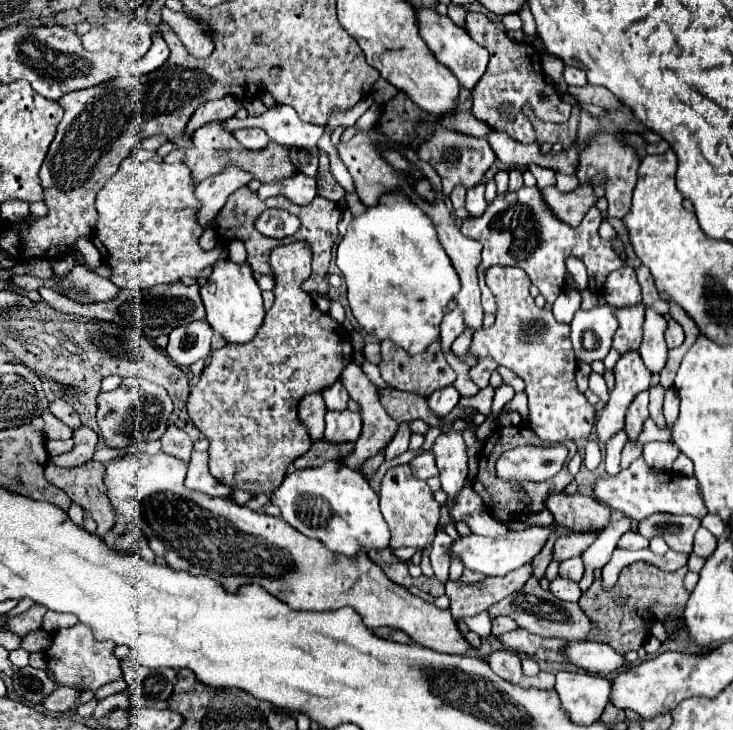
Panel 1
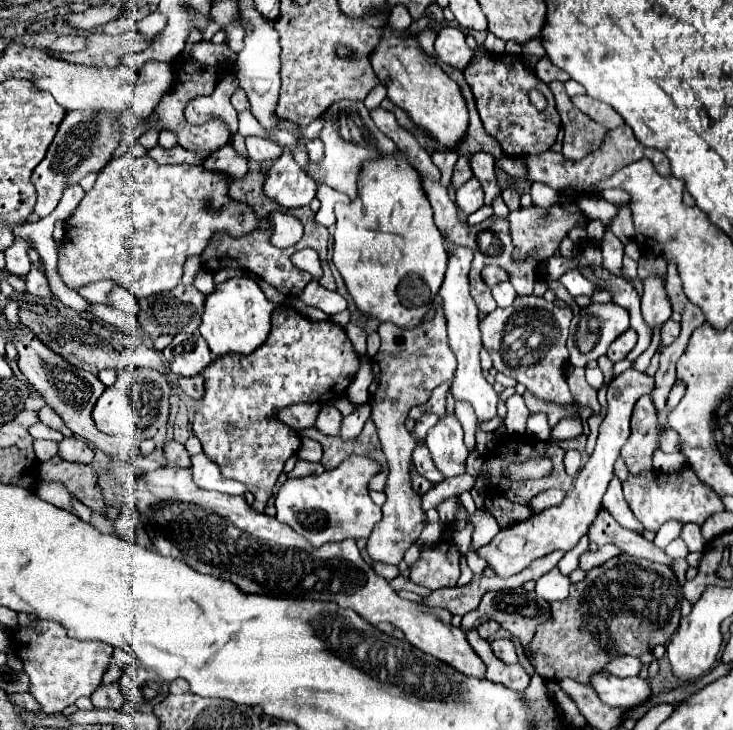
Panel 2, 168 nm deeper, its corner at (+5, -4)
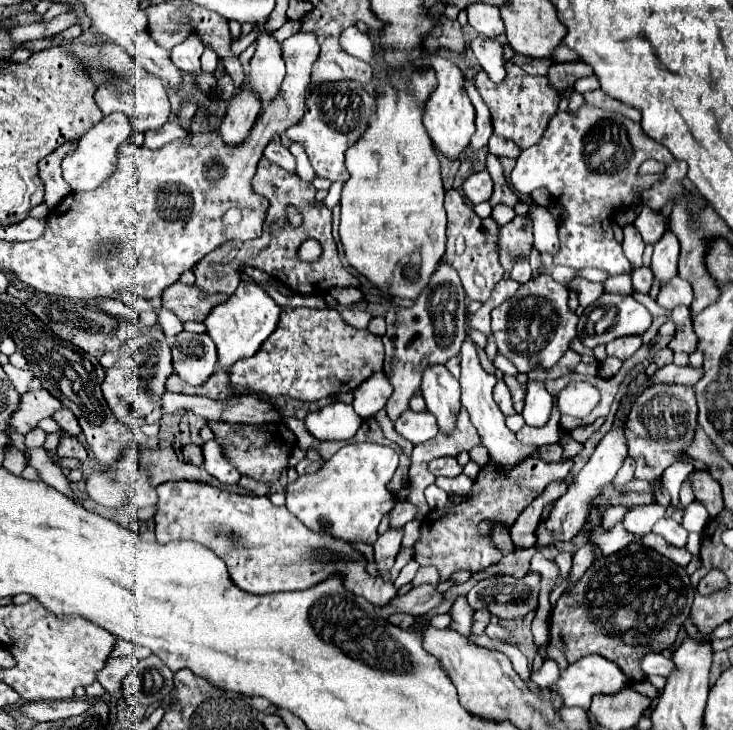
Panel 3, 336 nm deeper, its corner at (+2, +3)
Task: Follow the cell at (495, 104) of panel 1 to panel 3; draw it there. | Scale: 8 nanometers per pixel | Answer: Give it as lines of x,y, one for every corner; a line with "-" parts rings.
507,62
507,76
501,84
491,82
487,78
487,74
481,70
475,78
475,86
491,110
495,134
499,134
507,140
513,140
519,148
527,148
527,146
533,146
535,142
539,142
541,134
547,128
549,118
559,108
559,96
547,84
545,76
525,74
525,70
521,70
519,66
515,66
511,62

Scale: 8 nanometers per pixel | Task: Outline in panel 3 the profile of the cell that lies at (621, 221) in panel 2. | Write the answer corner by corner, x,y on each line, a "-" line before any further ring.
625,226
623,232
625,232
625,240
623,240
623,252
625,252
625,256
629,258
631,264
635,264
635,266
643,266
641,256
643,256
645,242
643,242
639,230
637,230
635,226

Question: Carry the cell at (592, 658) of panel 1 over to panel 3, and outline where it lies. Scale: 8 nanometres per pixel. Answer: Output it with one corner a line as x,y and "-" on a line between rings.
647,654
643,660
641,660
641,668
643,672
649,676
649,674
659,674
659,676
667,676
671,674
671,670
675,670
675,662
671,662
671,658
665,658
663,654

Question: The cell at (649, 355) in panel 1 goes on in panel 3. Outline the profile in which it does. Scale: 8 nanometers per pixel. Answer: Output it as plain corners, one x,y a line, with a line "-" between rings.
667,230
659,242
655,242
651,270
655,278
663,284
677,274
677,258
679,258
679,240
671,230

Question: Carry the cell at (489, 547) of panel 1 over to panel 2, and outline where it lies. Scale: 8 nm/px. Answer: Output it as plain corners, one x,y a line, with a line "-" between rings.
630,367
624,373
620,373
618,377
614,377
614,381
608,385
608,415
604,417
604,421
600,425
596,449
590,455
588,463
580,469
580,473
574,481
574,489
568,491
566,499
560,505
544,509
538,515
532,515
530,519
516,523
510,529
502,529
488,545
478,549
478,555
486,561
486,565
498,577
504,577
504,579
512,577
512,575
520,573
526,565
530,565
534,559
544,557
556,549
570,551
580,541
580,537
586,535
590,523
594,521
594,517
602,505
606,487
608,487
610,479
614,477
614,473
612,473
614,461
620,455
620,449
630,435
632,407
642,395
650,393
652,389
654,389
654,377
648,377
646,373
636,371
634,367

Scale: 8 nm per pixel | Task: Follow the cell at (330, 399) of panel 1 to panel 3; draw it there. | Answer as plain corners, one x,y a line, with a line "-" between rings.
333,402
307,414
303,422
307,424
309,434
319,440
351,440
363,424
363,418
355,414
352,404

